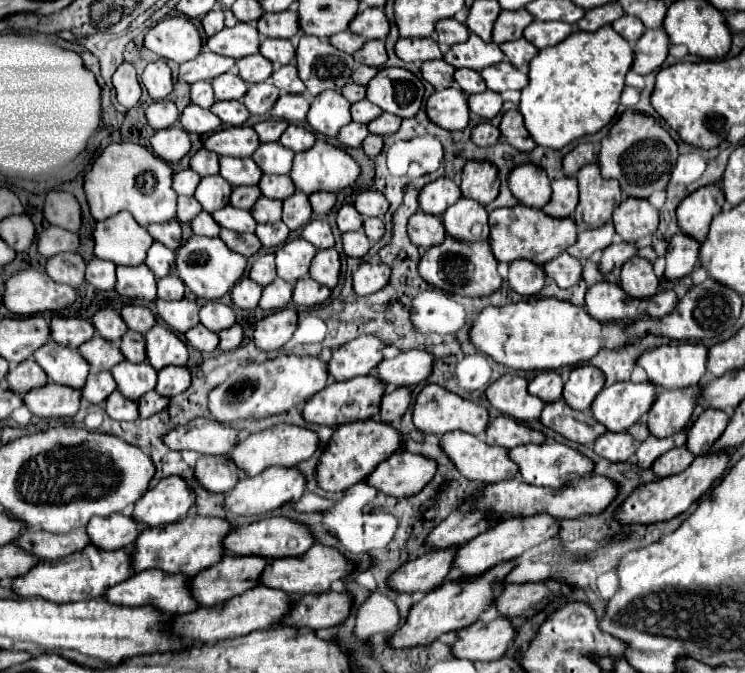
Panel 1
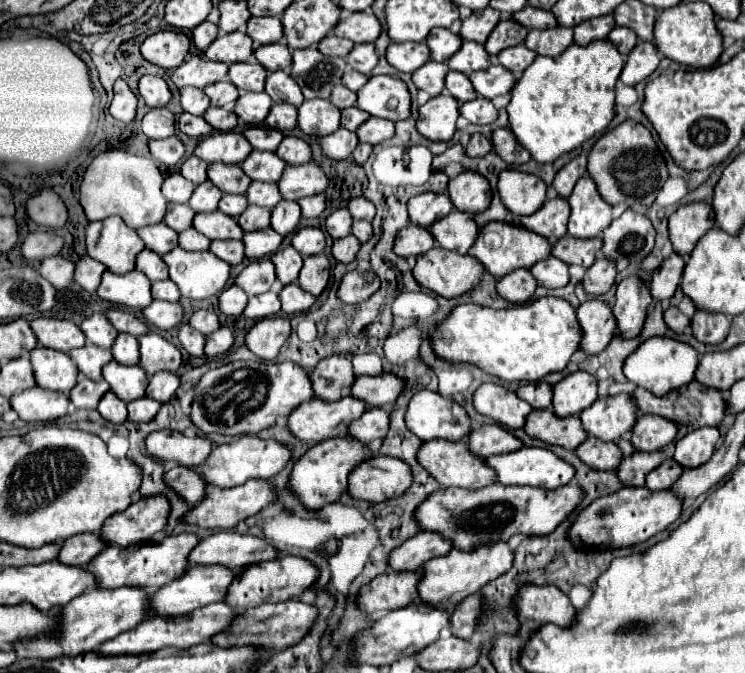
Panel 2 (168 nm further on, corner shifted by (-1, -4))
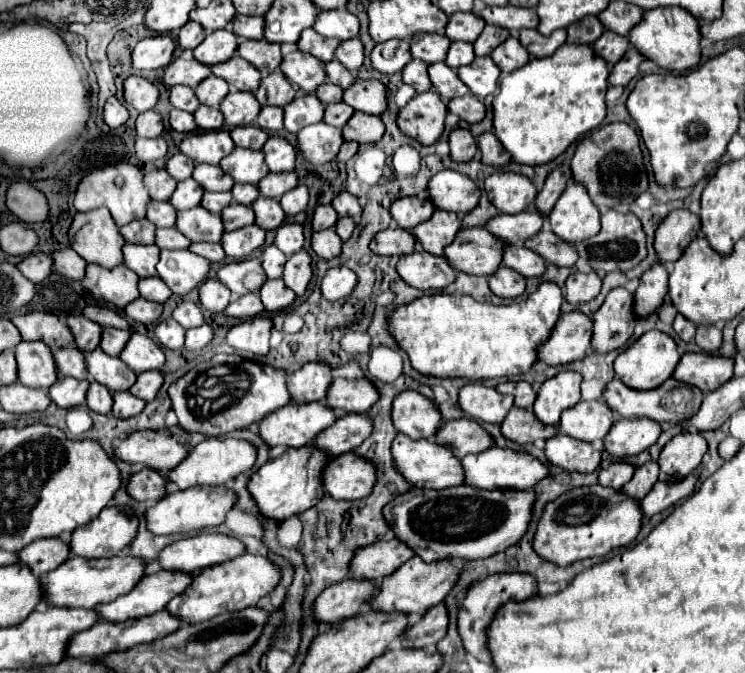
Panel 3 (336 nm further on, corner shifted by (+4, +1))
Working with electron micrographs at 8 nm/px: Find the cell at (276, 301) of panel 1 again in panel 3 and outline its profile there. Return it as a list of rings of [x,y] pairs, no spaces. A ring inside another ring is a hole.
[[[248,293],[248,295],[242,295],[242,297],[234,299],[224,309],[224,313],[230,315],[230,317],[236,317],[236,319],[250,319],[250,317],[256,317],[256,315],[264,313],[264,305],[262,305],[262,301],[256,293]]]

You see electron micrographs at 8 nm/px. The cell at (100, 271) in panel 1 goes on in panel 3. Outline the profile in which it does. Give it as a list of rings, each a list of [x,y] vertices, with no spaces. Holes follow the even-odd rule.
[[[58,249],[52,251],[52,259],[54,259],[54,271],[66,279],[76,279],[80,281],[84,277],[84,269],[86,269],[86,261],[72,249]]]

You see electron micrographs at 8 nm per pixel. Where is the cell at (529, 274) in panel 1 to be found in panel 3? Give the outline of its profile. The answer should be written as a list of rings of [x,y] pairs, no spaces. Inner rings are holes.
[[[502,265],[496,273],[490,275],[488,285],[490,285],[490,291],[494,295],[498,295],[502,299],[516,299],[524,293],[526,279],[518,271],[512,271],[512,269]]]

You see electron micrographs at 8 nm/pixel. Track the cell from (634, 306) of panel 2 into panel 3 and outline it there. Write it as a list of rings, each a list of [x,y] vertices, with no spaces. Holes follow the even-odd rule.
[[[618,287],[612,289],[602,307],[592,315],[592,351],[610,353],[620,349],[634,331],[632,293]]]

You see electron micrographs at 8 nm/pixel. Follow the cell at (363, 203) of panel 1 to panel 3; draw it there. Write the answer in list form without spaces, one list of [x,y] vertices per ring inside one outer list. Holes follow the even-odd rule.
[[[342,191],[342,193],[338,193],[336,197],[334,197],[334,201],[332,201],[332,207],[336,209],[336,213],[340,215],[340,217],[352,217],[352,219],[356,219],[356,223],[360,221],[360,215],[362,215],[362,207],[360,207],[360,203],[358,203],[358,199],[354,197],[354,195],[350,195],[348,191]]]

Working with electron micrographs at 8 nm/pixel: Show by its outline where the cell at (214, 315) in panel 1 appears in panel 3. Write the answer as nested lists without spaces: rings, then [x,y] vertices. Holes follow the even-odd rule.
[[[184,301],[180,303],[174,311],[172,317],[184,327],[184,329],[192,329],[192,327],[200,327],[204,323],[202,311],[198,309],[198,305],[194,305],[192,301]]]

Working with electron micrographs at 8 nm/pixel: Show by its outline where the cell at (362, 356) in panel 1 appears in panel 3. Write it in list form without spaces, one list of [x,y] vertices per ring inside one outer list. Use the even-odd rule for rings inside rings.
[[[304,363],[298,371],[290,373],[286,379],[290,401],[296,405],[312,401],[324,403],[330,383],[332,375],[326,363]]]

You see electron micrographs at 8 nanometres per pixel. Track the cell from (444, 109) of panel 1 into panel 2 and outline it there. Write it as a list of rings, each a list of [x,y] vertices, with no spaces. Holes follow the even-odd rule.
[[[439,94],[419,108],[417,130],[429,140],[447,142],[457,130],[459,116],[459,102],[449,94]]]

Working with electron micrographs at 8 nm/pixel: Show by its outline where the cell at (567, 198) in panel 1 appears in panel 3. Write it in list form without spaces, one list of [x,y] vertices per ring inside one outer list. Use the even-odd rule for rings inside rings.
[[[534,209],[516,215],[496,215],[484,227],[504,243],[524,243],[528,237],[536,235],[542,227],[544,217]]]

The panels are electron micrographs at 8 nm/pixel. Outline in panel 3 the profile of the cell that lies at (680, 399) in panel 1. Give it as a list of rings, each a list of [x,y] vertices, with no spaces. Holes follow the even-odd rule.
[[[618,419],[604,437],[604,451],[616,459],[638,455],[656,443],[662,429],[652,419]]]

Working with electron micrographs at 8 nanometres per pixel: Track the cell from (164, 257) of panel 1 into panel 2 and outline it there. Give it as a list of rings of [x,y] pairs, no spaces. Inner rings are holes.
[[[147,248],[137,256],[137,270],[141,270],[151,282],[167,278],[167,268],[165,268],[163,258],[157,256],[157,252],[147,250]]]

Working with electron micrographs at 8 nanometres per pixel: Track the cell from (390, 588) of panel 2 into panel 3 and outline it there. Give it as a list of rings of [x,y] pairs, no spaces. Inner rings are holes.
[[[344,579],[336,585],[330,585],[316,597],[312,613],[320,623],[336,623],[348,619],[366,605],[366,601],[376,593],[376,585],[366,579]]]

